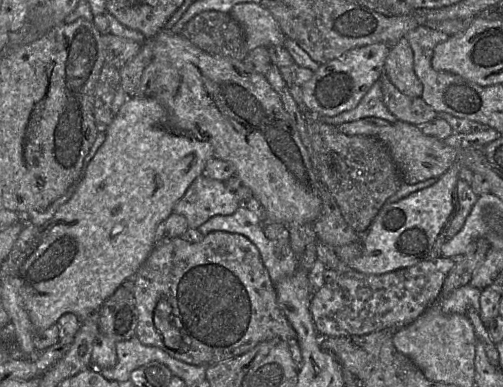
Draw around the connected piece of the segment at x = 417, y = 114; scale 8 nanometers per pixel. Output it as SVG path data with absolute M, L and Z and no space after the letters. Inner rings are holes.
M384 71L379 80L383 102L398 120L422 126L438 116L438 113L422 97L413 98L400 92Z

